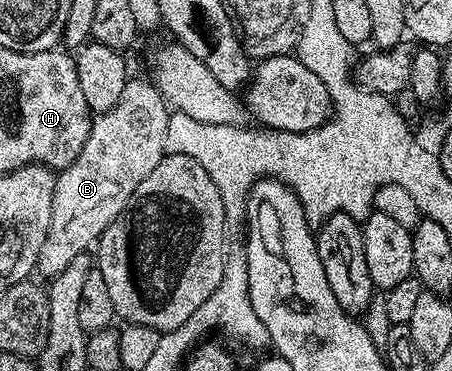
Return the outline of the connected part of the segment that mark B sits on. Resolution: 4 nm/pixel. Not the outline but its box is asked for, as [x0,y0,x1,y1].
[36,78,172,281]

